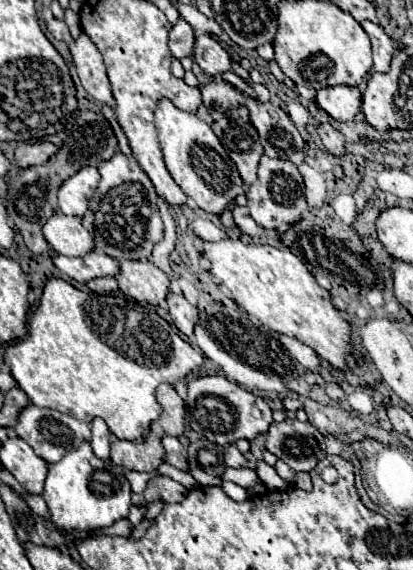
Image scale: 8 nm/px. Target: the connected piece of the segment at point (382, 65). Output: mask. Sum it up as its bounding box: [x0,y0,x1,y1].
[361,20,395,72]

